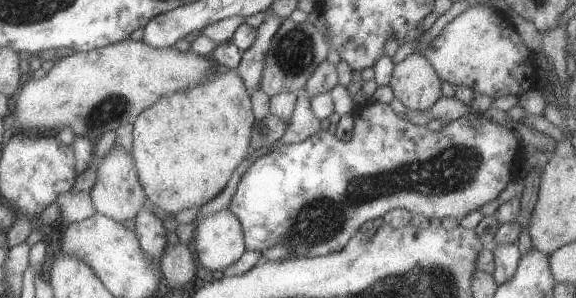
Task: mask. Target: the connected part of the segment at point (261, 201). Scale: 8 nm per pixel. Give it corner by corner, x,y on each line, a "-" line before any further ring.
373,100
366,101
363,106
357,107
352,117
354,127
351,131
352,137
348,142
341,142
327,131
320,130
308,136
303,142
278,144
274,150
251,162
250,167
240,178
234,196
230,200
230,206
228,206
230,213
238,220
241,226
245,250
256,250
256,252
260,252
263,255
263,260
272,261
294,256
306,256
306,258
325,256
330,252
342,250
346,242
352,238
352,234
360,228
361,224
364,224
367,220
372,221
373,219
382,217
386,212
394,209
406,210
411,215
422,216
426,219
436,218
441,220
445,216
451,216
459,220
462,216
466,216
466,214
474,210
479,210
488,201
495,200
500,192
505,189
508,182
514,180
514,177
520,171
523,147
519,144
516,136
503,126
498,126
498,124
494,124
494,122
490,122
490,120
486,120
484,117
480,118
480,116
476,116
473,113
463,115
453,122
446,123
446,126
440,128
438,132
432,132
424,126
406,122
406,120
403,120
398,114
394,113
389,104

